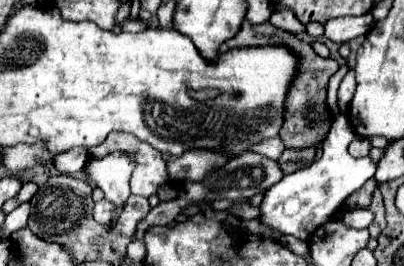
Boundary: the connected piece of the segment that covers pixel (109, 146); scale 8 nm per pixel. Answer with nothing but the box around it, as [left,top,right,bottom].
[88,132,168,198]

